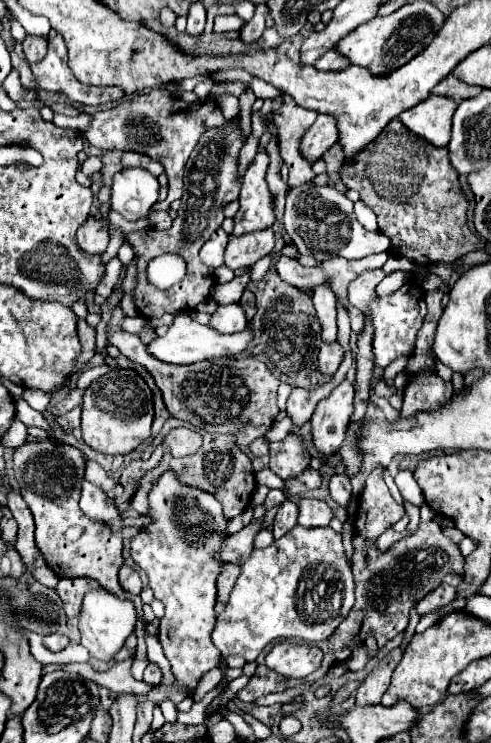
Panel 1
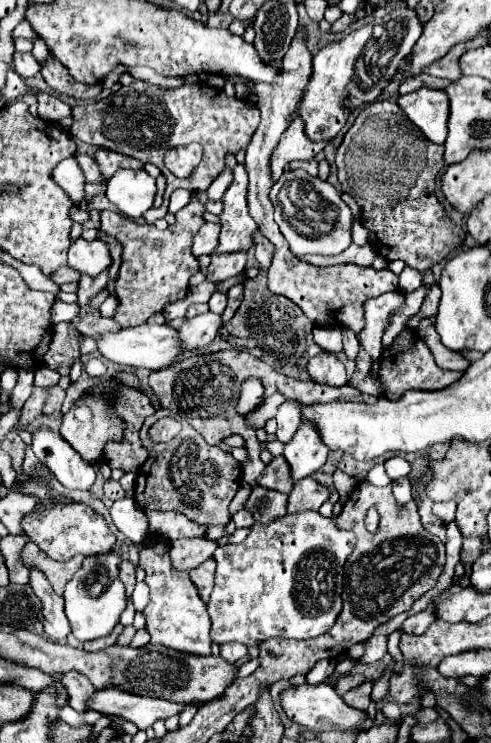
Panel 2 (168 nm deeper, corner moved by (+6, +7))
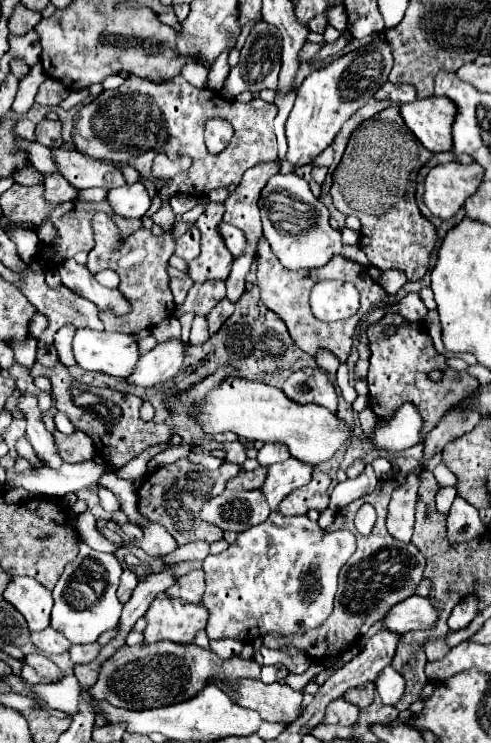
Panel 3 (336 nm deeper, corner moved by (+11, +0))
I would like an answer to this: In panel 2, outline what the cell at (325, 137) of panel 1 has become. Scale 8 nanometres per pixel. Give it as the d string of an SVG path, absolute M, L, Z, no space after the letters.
M295 118L289 128L283 132L279 144L271 156L271 172L273 182L281 176L285 166L293 160L311 160L325 148L325 142L311 142L303 132L303 122Z

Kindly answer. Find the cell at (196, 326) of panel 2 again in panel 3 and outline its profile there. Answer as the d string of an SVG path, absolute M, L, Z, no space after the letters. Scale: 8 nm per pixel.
M180 337L158 343L152 351L140 357L136 371L128 377L128 381L138 387L152 387L152 385L160 385L172 379L182 367L188 345L190 343L182 341Z

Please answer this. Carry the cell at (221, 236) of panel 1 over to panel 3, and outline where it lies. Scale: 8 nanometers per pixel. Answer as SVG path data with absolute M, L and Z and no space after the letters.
M190 227L180 239L176 247L176 255L182 257L186 263L196 259L200 255L200 231L198 227Z

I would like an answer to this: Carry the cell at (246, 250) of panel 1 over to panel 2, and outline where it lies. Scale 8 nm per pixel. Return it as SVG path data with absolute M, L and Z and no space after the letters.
M245 252L211 256L211 264L207 268L205 278L209 282L223 282L227 278L239 276L243 272L243 268L245 268L245 262L247 262L247 254Z

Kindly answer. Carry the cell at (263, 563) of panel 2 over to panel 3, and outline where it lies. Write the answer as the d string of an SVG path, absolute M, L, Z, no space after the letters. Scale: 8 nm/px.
M276 511L264 523L238 533L236 541L224 553L208 555L202 565L206 573L202 603L210 613L206 625L208 639L236 639L242 643L252 643L254 639L266 635L280 639L288 635L304 635L310 629L320 627L332 613L338 573L352 557L354 549L356 539L350 531L326 533L316 521L310 521L308 515L284 517Z

